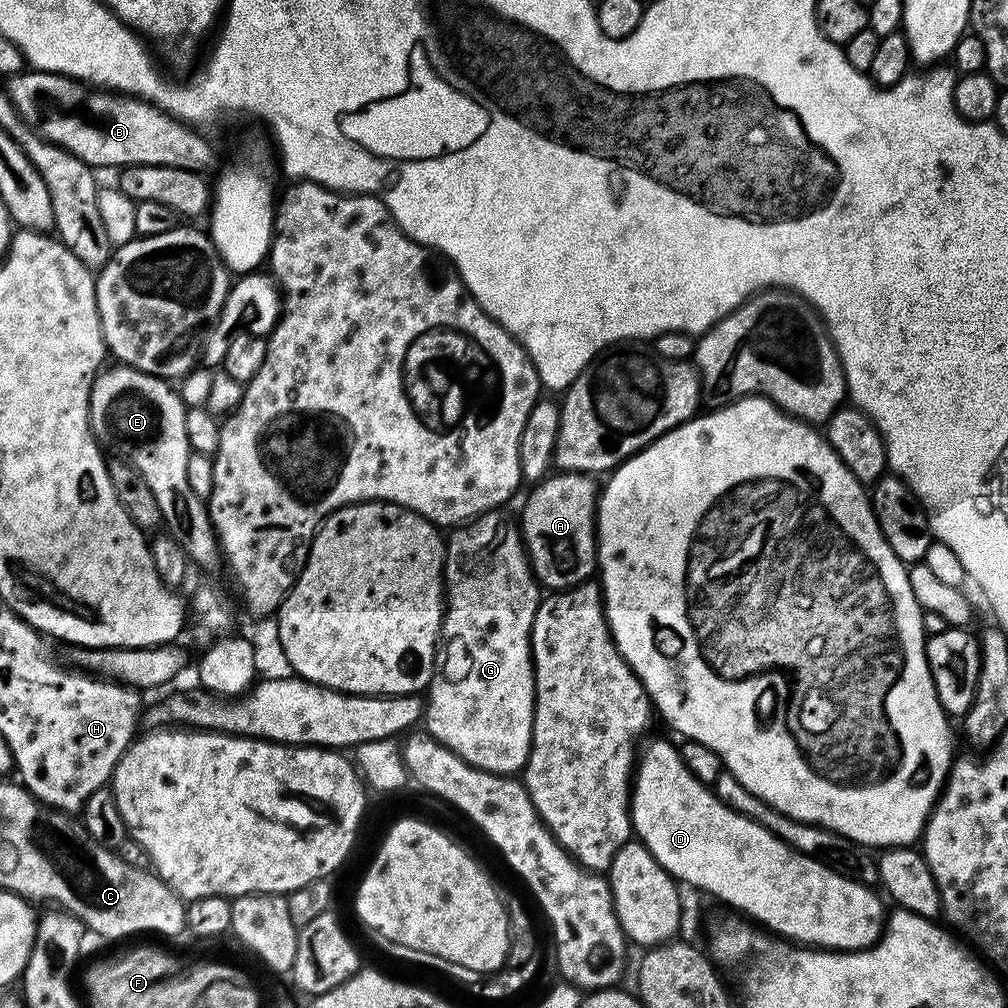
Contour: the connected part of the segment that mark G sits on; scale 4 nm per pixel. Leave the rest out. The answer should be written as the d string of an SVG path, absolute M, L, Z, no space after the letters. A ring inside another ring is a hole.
M493 510L484 513L483 516L478 516L474 520L468 521L467 524L457 527L456 532L451 537L450 535L446 540L446 551L444 553L444 584L446 585L446 607L442 612L442 655L438 660L438 667L435 669L432 683L428 685L426 689L426 697L428 696L428 704L426 700L426 707L422 712L423 723L428 723L428 728L426 728L427 735L431 736L432 739L438 741L442 746L446 746L454 754L458 754L464 759L470 766L482 769L483 772L497 772L499 776L507 776L509 774L516 774L523 769L524 765L528 763L528 755L532 749L532 727L534 726L534 706L536 705L536 670L532 666L532 627L534 626L534 618L536 617L536 612L540 608L540 601L542 599L542 588L538 583L533 571L532 565L530 563L530 557L524 547L524 537L518 527L517 521L512 520L508 516L503 516L503 511Z

